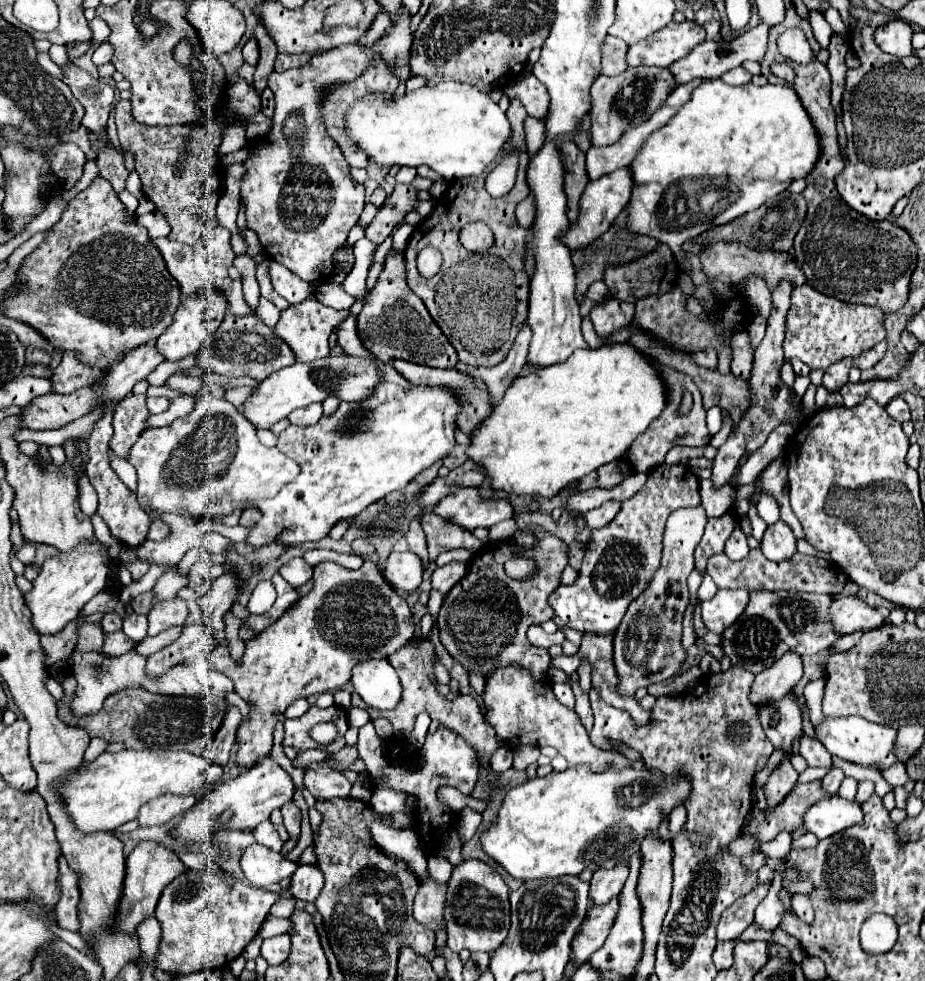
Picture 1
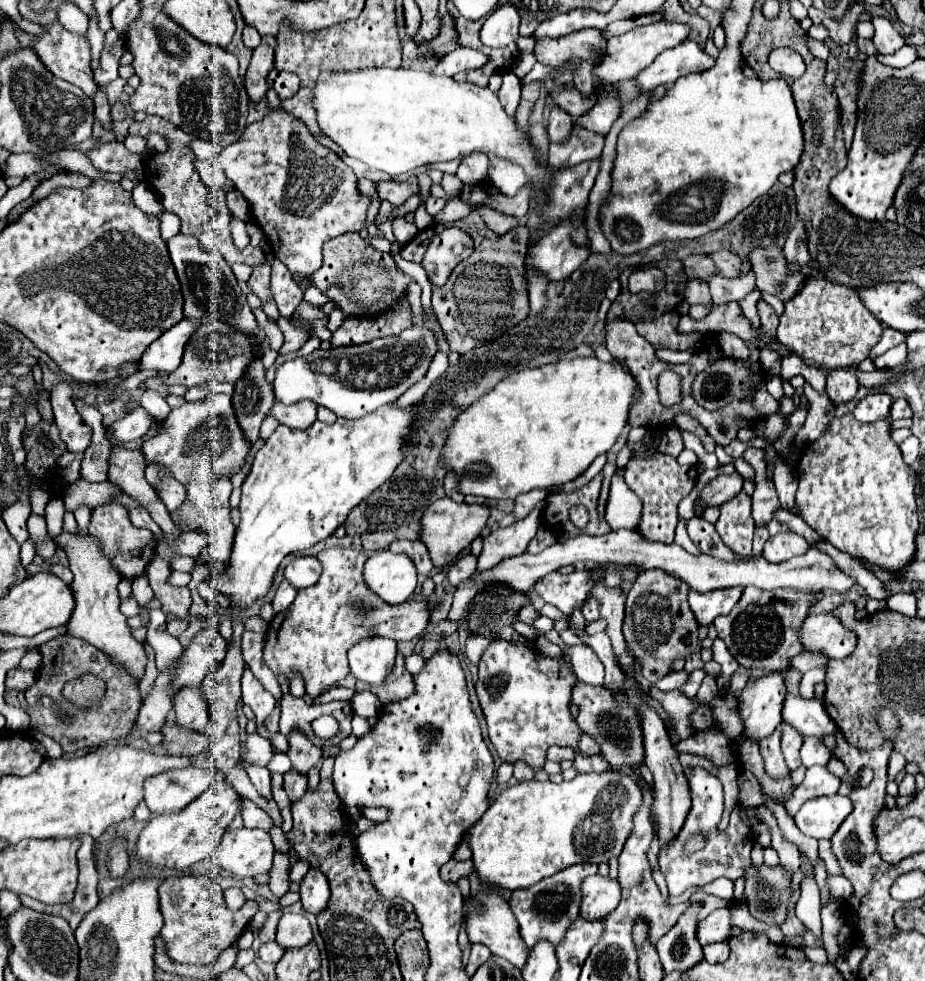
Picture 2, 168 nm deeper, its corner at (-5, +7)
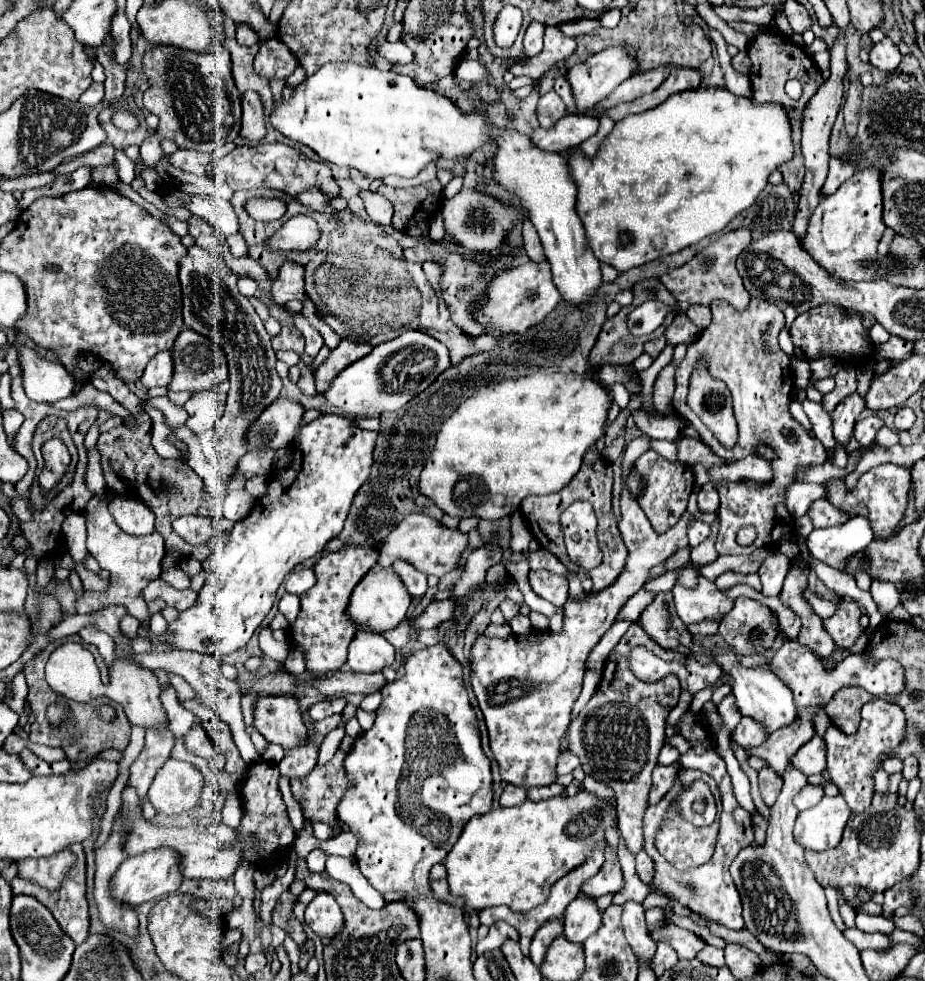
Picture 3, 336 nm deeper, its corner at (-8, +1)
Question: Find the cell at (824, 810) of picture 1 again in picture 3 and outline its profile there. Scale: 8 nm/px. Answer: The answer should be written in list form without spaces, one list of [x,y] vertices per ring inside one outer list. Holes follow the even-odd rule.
[[[826,797],[816,807],[798,813],[794,839],[812,851],[824,851],[840,843],[844,825],[850,817],[850,807],[844,797]]]

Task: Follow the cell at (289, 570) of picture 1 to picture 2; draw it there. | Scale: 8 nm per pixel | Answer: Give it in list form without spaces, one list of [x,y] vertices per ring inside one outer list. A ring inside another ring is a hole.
[[[297,557],[285,567],[285,579],[295,587],[311,587],[319,581],[321,577],[321,565],[317,557]]]

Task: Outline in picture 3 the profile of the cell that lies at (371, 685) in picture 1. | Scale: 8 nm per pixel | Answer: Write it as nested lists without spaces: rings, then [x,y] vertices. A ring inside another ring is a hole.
[[[356,633],[348,647],[348,667],[356,673],[378,673],[394,663],[394,647],[374,633]]]

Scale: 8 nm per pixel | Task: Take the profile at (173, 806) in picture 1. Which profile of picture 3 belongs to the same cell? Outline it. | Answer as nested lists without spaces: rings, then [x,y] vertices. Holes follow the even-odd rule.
[[[170,757],[164,767],[158,769],[148,789],[148,799],[158,813],[178,815],[198,803],[202,787],[204,777],[192,763]]]

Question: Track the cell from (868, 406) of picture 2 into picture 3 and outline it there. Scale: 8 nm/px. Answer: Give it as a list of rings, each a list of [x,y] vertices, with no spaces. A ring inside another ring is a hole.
[[[878,415],[866,417],[866,419],[862,419],[860,423],[856,423],[856,427],[854,427],[854,437],[858,439],[858,443],[860,443],[862,447],[866,447],[866,445],[874,443],[874,437],[876,437],[876,433],[878,433],[880,427],[884,427],[884,421],[882,421]]]

